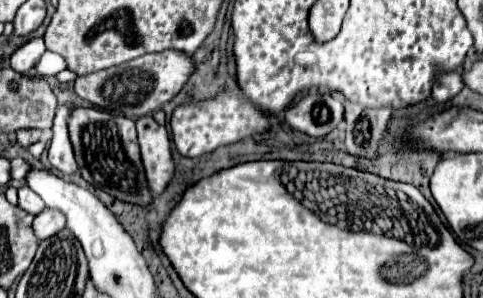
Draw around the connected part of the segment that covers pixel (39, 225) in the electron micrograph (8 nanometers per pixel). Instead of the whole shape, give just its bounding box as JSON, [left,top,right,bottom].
[33,208,65,242]

